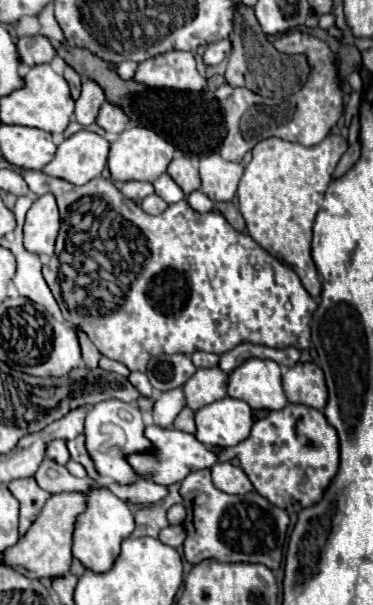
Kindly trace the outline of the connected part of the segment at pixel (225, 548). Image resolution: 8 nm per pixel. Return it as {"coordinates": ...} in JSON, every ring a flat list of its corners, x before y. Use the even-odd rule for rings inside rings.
{"coordinates":[[208,468,188,474,182,480,180,494,184,496,184,508,188,512,184,520,184,528,188,530,184,556,188,562,196,564,206,558,216,558,220,562,260,562,272,570,280,568,286,528,290,522,284,508,274,506,256,490,242,496,230,496,218,490,212,484]]}

